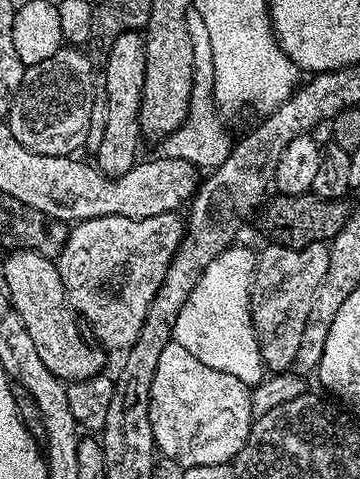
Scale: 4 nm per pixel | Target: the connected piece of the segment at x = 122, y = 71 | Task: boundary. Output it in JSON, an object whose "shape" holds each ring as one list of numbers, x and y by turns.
{"shape":[[141,32,119,34,107,54,107,62,103,65,103,75,107,86,107,102,103,106,106,125,103,138,96,148,95,166,105,176,114,178,127,174,133,165,138,163,137,147,143,143,141,134,141,99,143,98,143,74,147,70,147,54,145,38]]}

